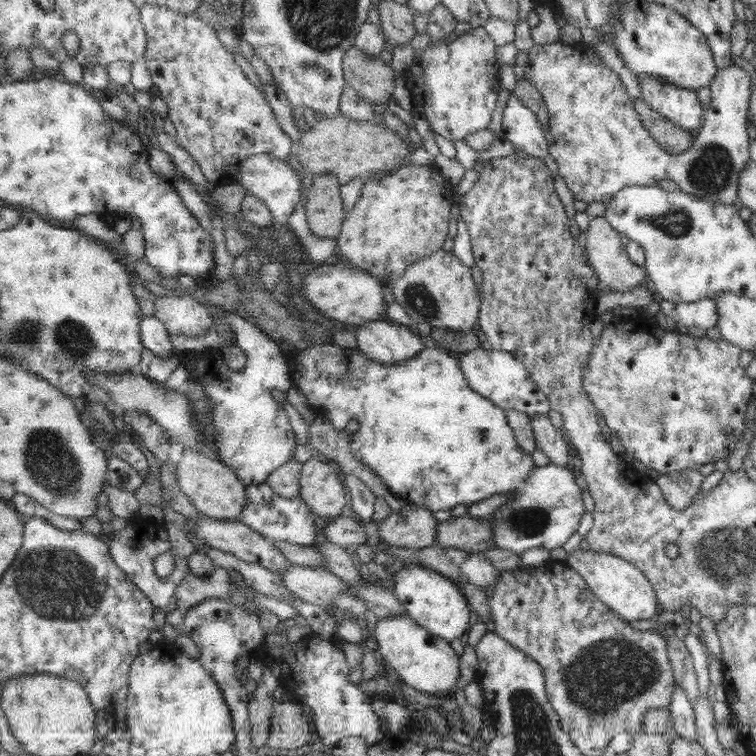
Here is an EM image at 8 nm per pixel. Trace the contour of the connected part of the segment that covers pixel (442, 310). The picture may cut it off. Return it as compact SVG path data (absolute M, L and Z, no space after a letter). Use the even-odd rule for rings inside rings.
M439 250L408 266L403 277L382 279L382 282L390 288L394 302L406 311L413 323L427 322L431 327L471 332L471 328L480 321L480 287L471 276L471 267L465 266L451 251Z

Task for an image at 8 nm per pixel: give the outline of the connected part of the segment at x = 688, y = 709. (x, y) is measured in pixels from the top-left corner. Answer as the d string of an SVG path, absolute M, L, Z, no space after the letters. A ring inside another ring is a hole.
M675 684L671 704L667 707L671 714L671 728L678 736L694 740L697 733L695 733L692 704L688 701L685 692L680 686Z

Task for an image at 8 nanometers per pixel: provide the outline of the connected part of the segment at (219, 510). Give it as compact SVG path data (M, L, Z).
M200 448L185 450L185 458L177 462L178 481L183 492L193 501L203 516L218 518L223 521L239 521L249 504L248 486L236 475L232 467L228 467L219 458L213 458L206 453L201 454Z

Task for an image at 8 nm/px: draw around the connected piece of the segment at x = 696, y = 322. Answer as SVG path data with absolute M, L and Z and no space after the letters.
M713 299L675 303L678 326L696 326L705 330L716 325L716 306Z

